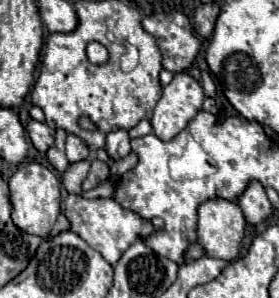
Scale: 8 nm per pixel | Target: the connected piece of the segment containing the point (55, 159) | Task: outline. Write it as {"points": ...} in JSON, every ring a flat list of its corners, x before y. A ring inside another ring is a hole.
{"points":[[57,130,57,134,55,134,55,144,53,144,55,150,47,150,47,160,49,160,51,166,53,166,55,170,59,170,59,172,65,172,65,168,69,166,69,160,67,160,65,152,65,136,67,136,65,130]]}

